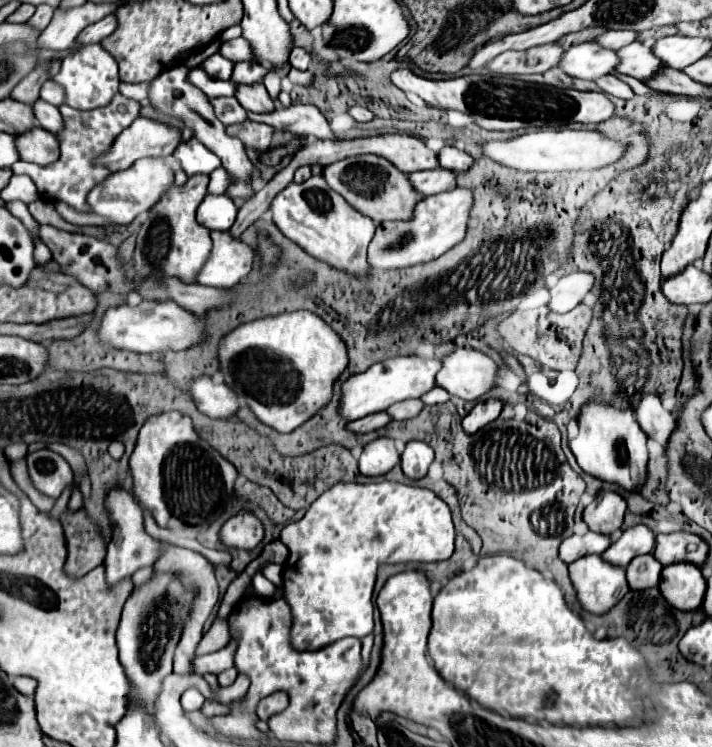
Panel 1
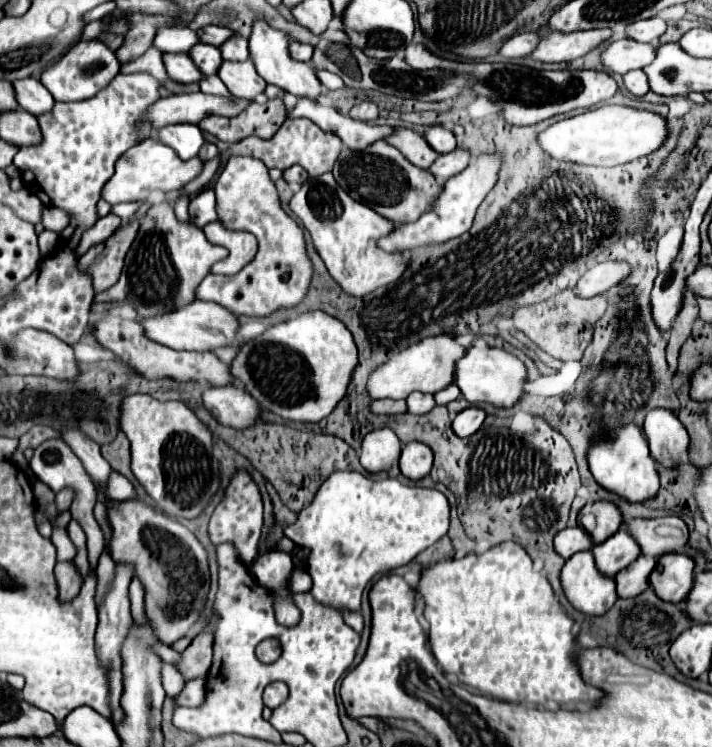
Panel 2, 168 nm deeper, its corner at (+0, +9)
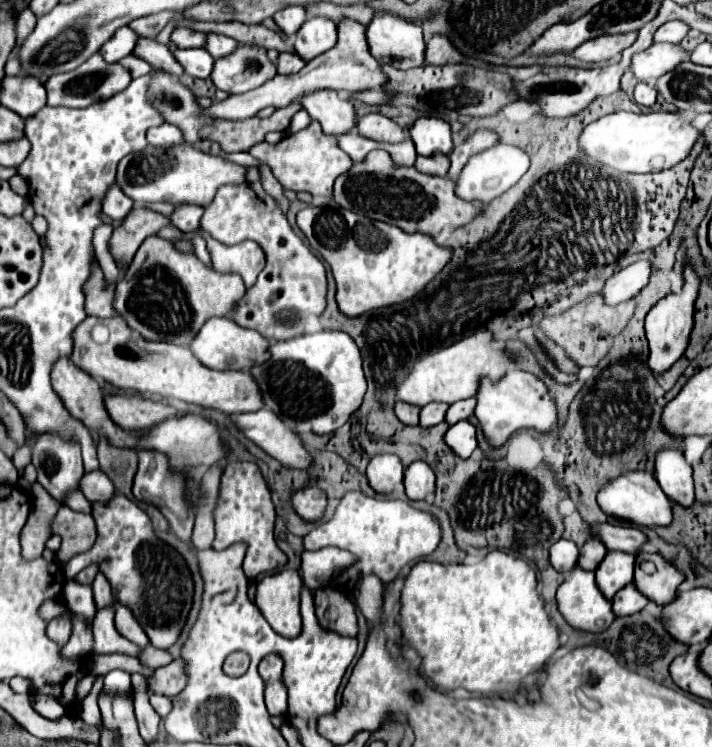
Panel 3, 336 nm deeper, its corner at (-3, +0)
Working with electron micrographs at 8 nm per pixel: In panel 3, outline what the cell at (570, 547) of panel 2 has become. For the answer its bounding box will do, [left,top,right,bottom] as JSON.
[550,540,578,572]

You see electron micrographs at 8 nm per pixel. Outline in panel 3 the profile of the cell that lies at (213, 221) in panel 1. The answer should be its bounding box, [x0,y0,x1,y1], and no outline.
[170,204,204,232]

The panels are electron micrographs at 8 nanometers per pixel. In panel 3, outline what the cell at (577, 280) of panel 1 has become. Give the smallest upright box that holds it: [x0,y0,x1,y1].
[600,260,650,304]

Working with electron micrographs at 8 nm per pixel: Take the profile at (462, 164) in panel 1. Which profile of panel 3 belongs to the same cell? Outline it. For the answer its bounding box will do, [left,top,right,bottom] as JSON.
[410,118,452,156]

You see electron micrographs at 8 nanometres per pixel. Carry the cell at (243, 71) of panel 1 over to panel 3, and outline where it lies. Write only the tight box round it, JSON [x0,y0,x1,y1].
[204,34,238,58]

